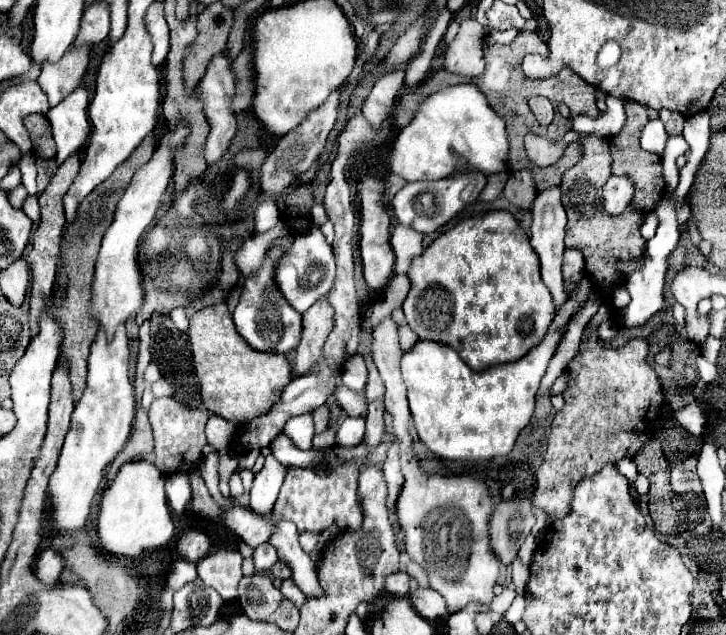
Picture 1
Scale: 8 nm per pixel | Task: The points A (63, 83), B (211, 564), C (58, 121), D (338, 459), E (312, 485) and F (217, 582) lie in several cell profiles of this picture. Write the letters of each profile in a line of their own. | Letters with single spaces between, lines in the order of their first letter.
A
B F
C
D E

